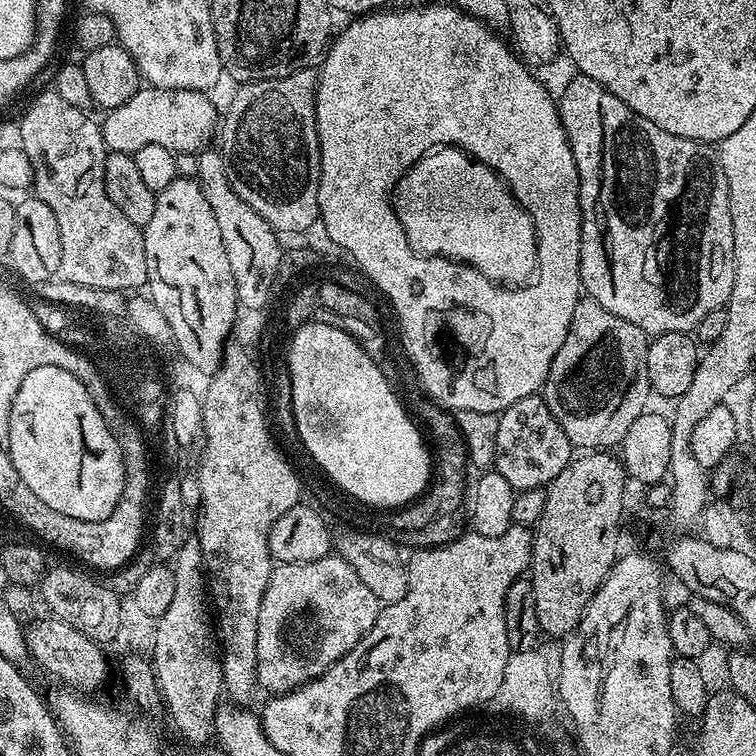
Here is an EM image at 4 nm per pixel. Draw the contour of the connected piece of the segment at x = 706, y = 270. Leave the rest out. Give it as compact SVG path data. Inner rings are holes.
M577 75L570 86L558 97L560 121L564 132L568 136L568 145L574 154L574 162L580 179L580 221L582 222L582 250L580 251L580 283L583 291L598 306L606 306L610 314L618 314L618 318L626 318L638 330L642 330L649 337L655 338L667 332L691 333L710 310L725 307L734 290L734 230L732 229L732 211L728 205L728 187L726 178L720 169L717 153L712 152L707 143L690 138L678 138L678 134L670 134L654 122L642 118L626 102L619 100L610 90L606 90L594 78Z

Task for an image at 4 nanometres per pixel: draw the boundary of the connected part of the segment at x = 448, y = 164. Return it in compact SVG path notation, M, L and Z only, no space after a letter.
M441 146L433 148L430 152L425 152L424 155L405 172L404 177L400 180L398 195L394 200L394 207L396 215L400 217L400 225L404 227L404 233L410 242L410 246L425 256L431 256L433 258L445 258L444 256L449 256L447 258L449 261L470 264L480 271L483 276L487 276L489 280L499 282L504 286L519 285L521 282L527 281L536 271L536 228L532 225L532 219L529 218L528 211L517 202L515 196L508 191L507 184L505 184L492 169L480 163L479 160L472 159L467 152L462 152L459 148Z

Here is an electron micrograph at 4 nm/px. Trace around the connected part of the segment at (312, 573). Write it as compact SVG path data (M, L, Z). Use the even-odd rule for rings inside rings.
M329 554L305 564L277 563L272 569L272 581L262 598L258 618L257 685L265 688L268 694L283 694L294 692L312 680L319 680L372 629L381 607L380 600L374 598L366 582L362 582L362 578L358 578L358 574L354 574L339 555Z

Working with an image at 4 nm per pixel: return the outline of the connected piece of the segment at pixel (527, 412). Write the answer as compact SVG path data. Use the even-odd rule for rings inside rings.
M537 394L527 396L518 402L514 402L510 407L505 408L499 413L500 421L498 422L498 450L496 451L495 471L510 482L510 486L517 490L525 488L544 488L551 484L558 474L568 465L569 460L574 456L574 445L566 438L562 426L554 418L550 406L545 402L543 395Z

